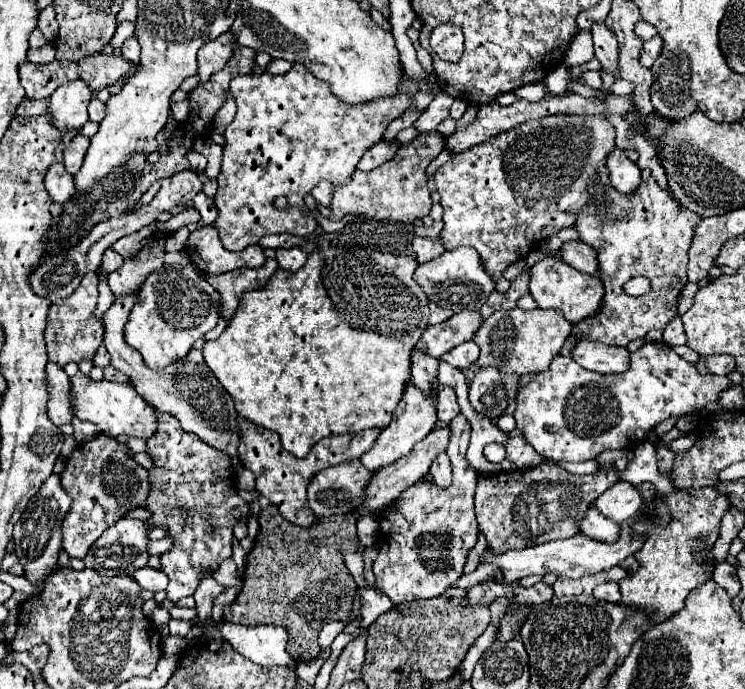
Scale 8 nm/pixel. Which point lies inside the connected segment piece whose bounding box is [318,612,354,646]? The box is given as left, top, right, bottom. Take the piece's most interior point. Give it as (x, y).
(328, 633)

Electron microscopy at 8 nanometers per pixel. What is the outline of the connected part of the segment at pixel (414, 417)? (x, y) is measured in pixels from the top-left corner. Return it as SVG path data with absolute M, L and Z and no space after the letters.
M407 384L407 390L401 398L401 402L397 404L397 408L393 410L393 418L391 418L391 424L389 428L385 428L379 438L375 440L375 446L371 452L363 454L361 462L363 466L367 466L369 470L379 470L383 466L389 466L393 464L395 460L399 460L401 456L409 454L413 450L413 446L425 438L431 430L437 428L437 414L435 414L435 400L437 400L437 394L435 394L435 388L425 394L423 390L419 390L415 384Z

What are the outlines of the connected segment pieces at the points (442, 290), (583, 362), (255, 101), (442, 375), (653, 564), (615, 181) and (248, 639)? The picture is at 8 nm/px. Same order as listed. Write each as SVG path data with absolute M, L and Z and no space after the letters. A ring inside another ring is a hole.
M457 248L457 250L441 254L435 260L421 264L419 270L415 272L415 282L425 290L429 300L433 300L439 306L449 308L453 312L479 310L495 286L491 276L483 270L481 258L475 248Z
M579 340L573 348L573 360L585 370L599 374L625 372L629 368L629 350L595 340Z
M293 64L293 68L283 76L271 76L271 74L237 76L231 82L229 90L235 98L237 114L225 130L227 144L223 148L221 172L217 176L219 186L213 202L219 212L215 228L219 230L223 246L231 252L239 252L251 244L259 244L259 240L269 234L283 234L283 232L293 236L311 234L317 222L301 216L303 198L321 180L331 180L333 184L349 182L351 174L355 172L355 164L361 160L365 150L377 144L381 140L381 134L385 132L385 126L395 118L399 118L409 108L411 94L417 92L417 86L413 86L411 80L403 80L399 96L349 108L329 92L327 84L313 78L301 64ZM279 196L287 198L287 208L283 210L275 208L275 198Z
M439 360L439 376L437 376L437 378L439 378L441 384L453 386L453 390L455 390L457 396L459 396L461 414L467 418L473 408L471 408L469 398L467 398L467 380L465 380L465 374L463 374L459 368L447 364L445 360Z
M715 486L677 490L665 496L665 500L671 510L671 522L659 526L647 518L635 524L635 532L645 536L645 544L633 554L639 562L639 570L619 582L619 602L645 612L653 624L661 624L677 614L683 608L687 594L713 576L715 558L711 558L711 550L719 538L721 518L729 508L727 498L719 494Z
M613 150L607 158L607 168L609 168L609 180L611 186L621 192L623 196L635 194L635 190L641 184L641 170L637 168L635 162L631 162L621 150Z
M223 622L221 634L241 656L259 666L295 666L295 660L285 650L287 632L279 626L239 626Z

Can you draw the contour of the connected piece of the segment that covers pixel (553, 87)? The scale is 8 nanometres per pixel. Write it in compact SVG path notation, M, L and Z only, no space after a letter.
M561 64L557 66L549 76L547 76L547 90L557 94L557 92L567 92L567 82L569 82L569 74L567 74L567 66Z

